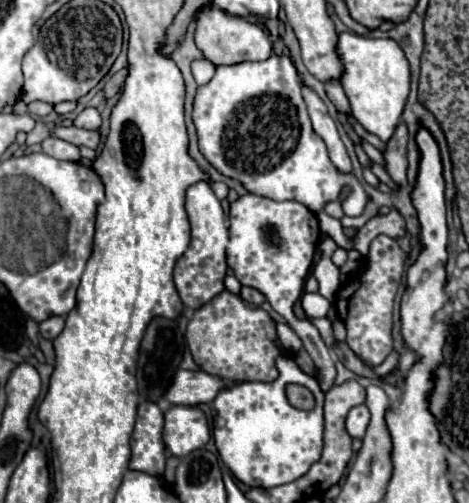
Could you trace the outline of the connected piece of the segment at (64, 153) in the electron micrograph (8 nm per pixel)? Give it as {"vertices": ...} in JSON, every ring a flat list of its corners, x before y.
{"vertices":[[48,137,42,141,42,151,54,159,62,159,62,161,80,161,80,153,76,145,70,145,62,139,56,137]]}

